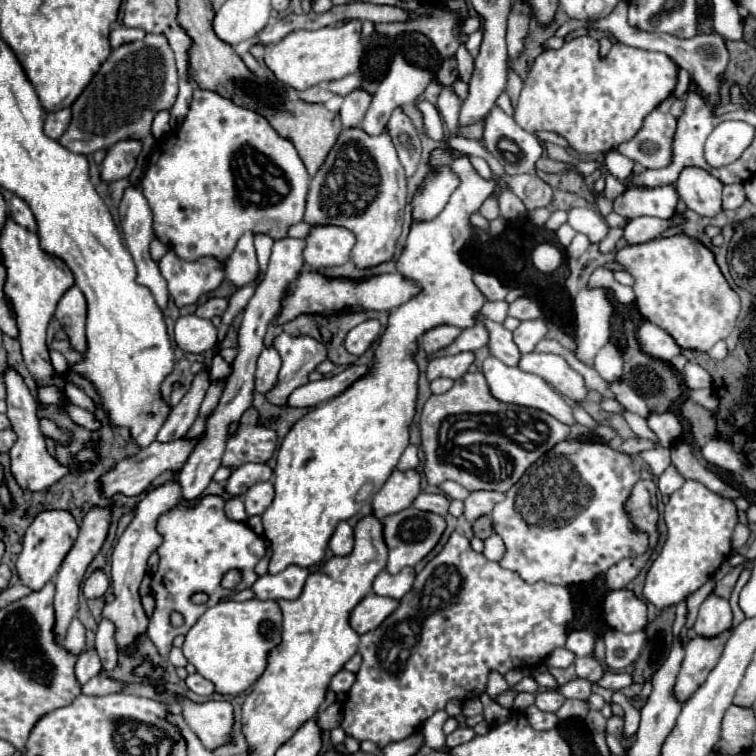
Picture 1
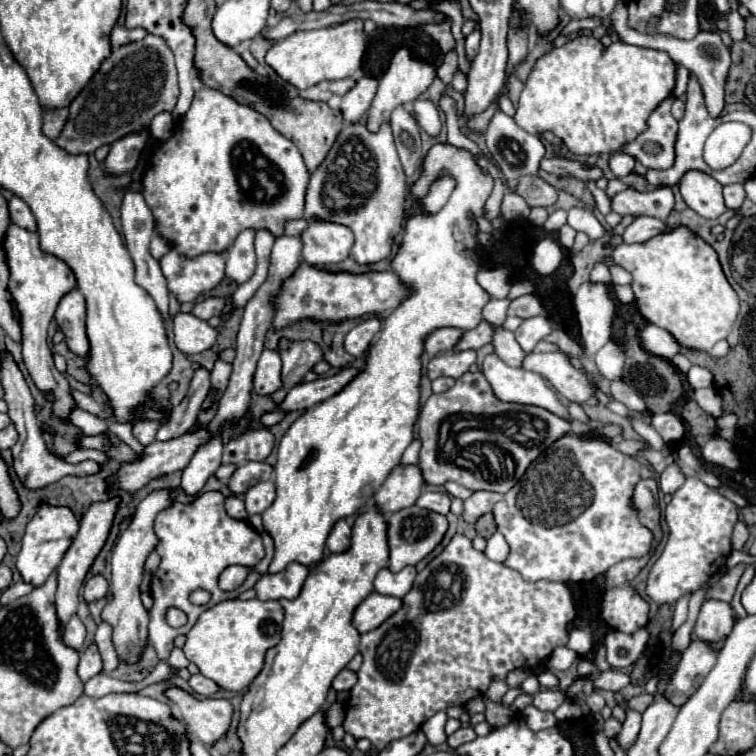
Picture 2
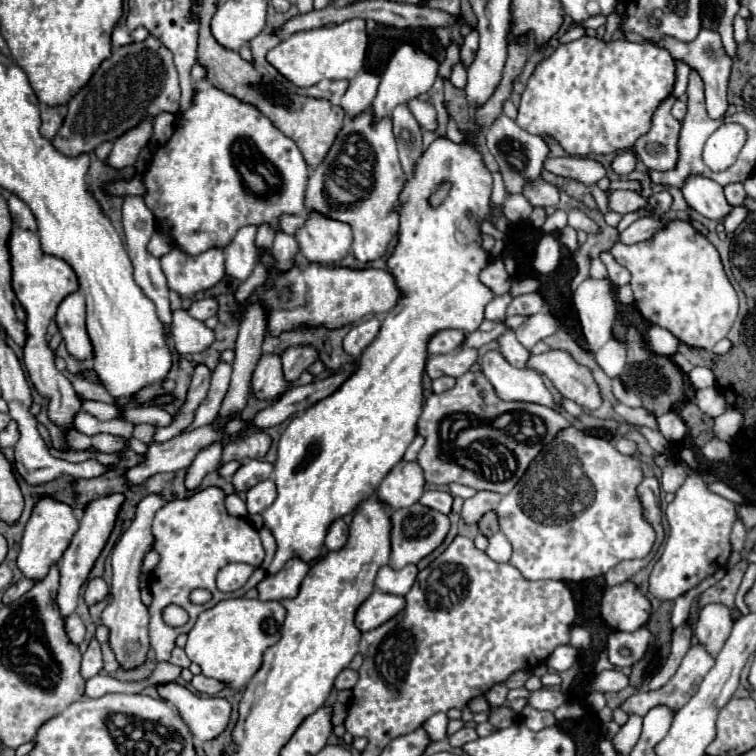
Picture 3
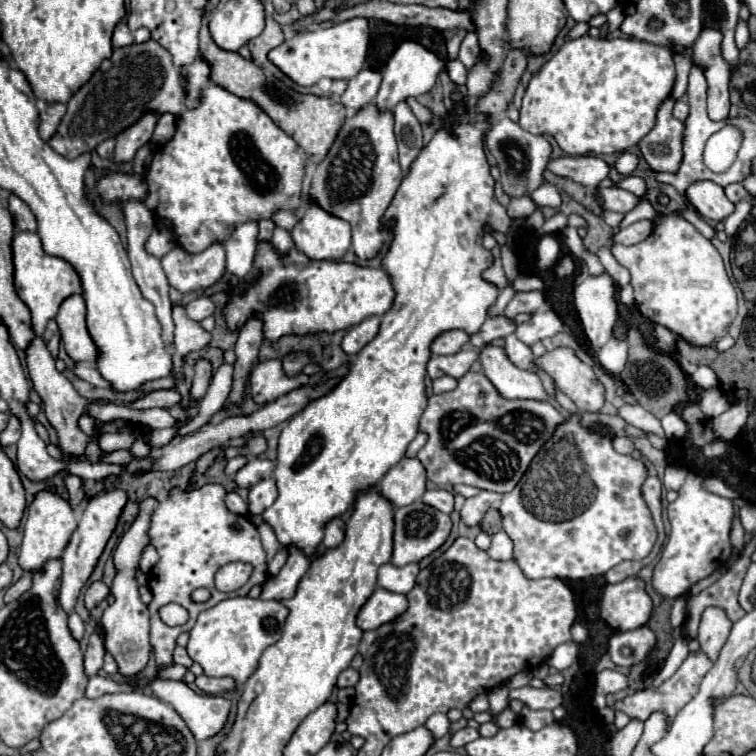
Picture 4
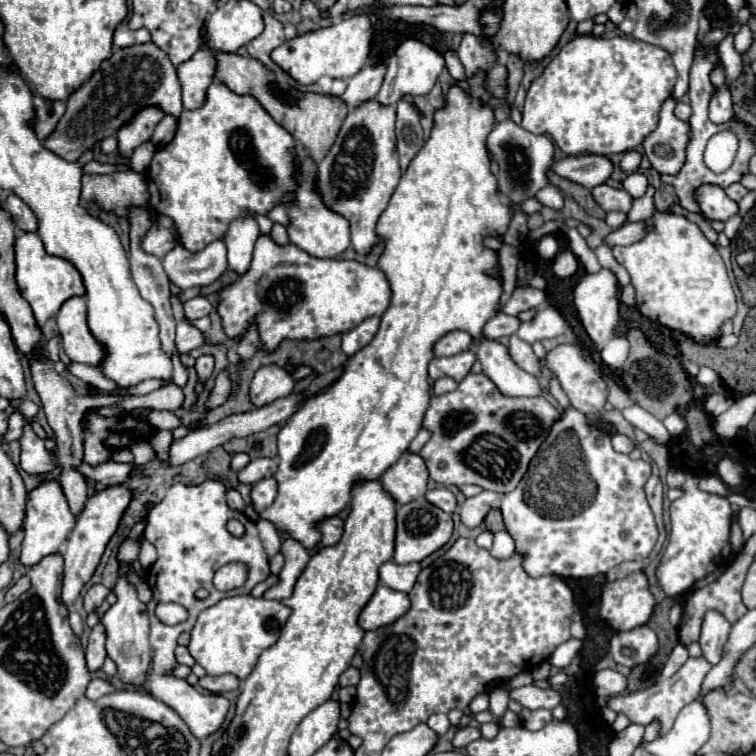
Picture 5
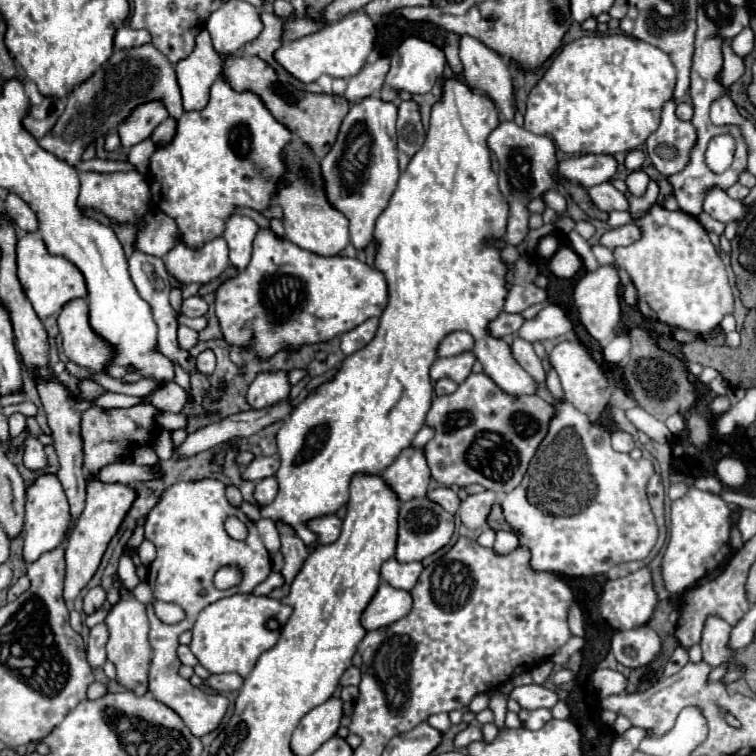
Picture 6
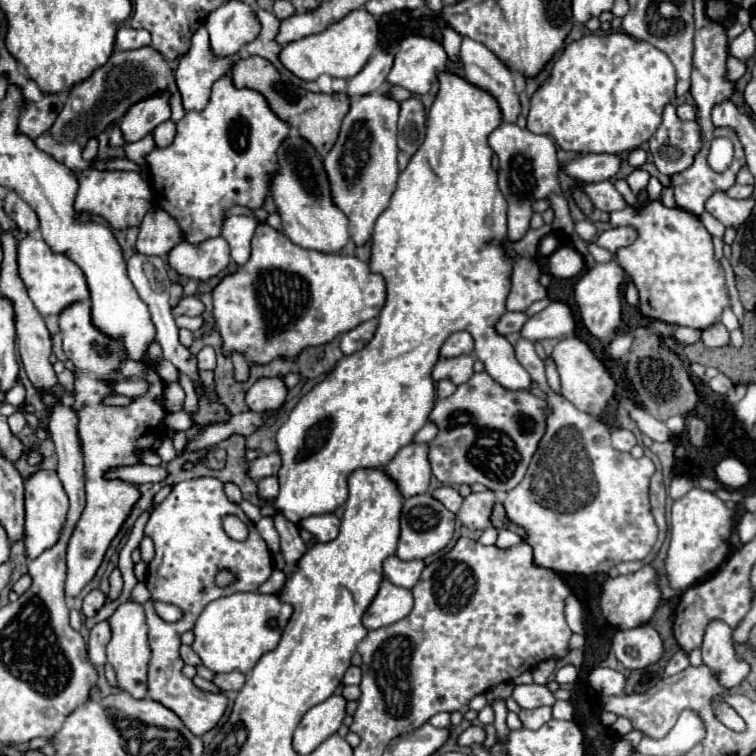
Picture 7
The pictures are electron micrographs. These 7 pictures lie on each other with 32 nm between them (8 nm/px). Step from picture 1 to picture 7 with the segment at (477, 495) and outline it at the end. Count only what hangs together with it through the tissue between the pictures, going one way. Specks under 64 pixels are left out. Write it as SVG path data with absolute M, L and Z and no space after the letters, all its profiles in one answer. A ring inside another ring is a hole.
M484 490L480 494L470 494L462 502L462 506L458 510L458 518L470 530L484 530L490 526L490 514L492 514L494 502L496 502L496 494L492 490Z

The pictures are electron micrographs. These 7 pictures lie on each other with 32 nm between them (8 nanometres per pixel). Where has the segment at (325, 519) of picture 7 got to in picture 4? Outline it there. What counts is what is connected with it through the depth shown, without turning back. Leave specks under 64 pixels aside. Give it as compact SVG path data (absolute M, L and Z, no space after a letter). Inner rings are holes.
M342 518L330 520L324 528L324 546L326 548L338 548L344 540L344 532L346 532L346 524L342 522Z

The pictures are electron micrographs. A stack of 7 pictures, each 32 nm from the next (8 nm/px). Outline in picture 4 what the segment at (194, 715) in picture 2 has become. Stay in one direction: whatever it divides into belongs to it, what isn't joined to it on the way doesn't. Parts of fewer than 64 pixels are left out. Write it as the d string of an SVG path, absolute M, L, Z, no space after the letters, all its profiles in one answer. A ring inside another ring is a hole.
M152 680L150 688L162 702L172 704L198 742L216 736L228 720L230 702L226 698L194 692L184 682L174 680Z

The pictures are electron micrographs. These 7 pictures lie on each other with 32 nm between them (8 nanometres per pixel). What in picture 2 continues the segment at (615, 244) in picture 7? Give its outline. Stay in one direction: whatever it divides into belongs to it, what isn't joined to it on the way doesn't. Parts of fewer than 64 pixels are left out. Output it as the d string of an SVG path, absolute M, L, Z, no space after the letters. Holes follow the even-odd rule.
M638 216L634 218L634 222L624 230L622 238L626 244L638 244L638 242L646 242L658 234L662 234L666 230L666 222L652 218L652 216Z

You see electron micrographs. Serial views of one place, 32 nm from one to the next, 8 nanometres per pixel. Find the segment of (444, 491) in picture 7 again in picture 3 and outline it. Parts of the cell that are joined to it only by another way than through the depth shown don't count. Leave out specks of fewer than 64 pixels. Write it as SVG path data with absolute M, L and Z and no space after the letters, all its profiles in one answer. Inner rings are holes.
M426 490L420 498L420 504L432 510L438 510L442 514L450 514L452 510L452 496L448 492L440 492L440 490Z

